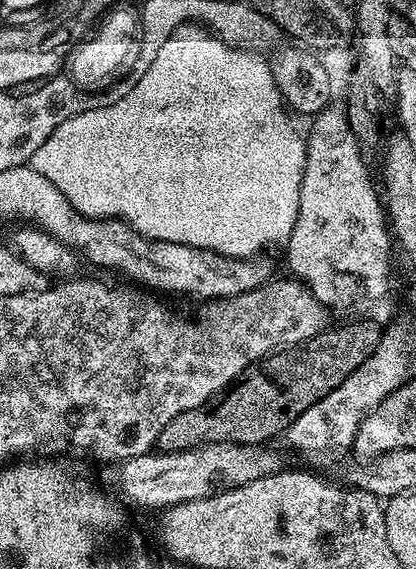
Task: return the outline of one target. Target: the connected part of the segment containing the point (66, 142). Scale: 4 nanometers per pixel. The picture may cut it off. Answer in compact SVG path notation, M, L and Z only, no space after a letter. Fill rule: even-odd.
M192 22L181 25L163 43L161 50L155 55L154 62L136 86L131 88L126 95L115 97L110 105L88 109L62 122L50 134L50 138L47 138L46 142L34 151L30 166L38 170L42 178L48 178L50 182L54 182L54 186L62 190L70 206L81 216L99 221L105 218L115 218L127 225L133 233L142 235L147 240L174 242L182 246L210 250L223 256L232 256L235 260L259 257L263 253L260 251L267 244L287 245L290 234L294 230L294 222L298 218L300 187L306 166L306 150L304 149L306 140L303 135L299 136L296 133L295 126L288 121L289 113L286 111L286 105L280 96L278 86L274 82L272 64L269 61L259 60L256 54L250 54L254 56L243 56L243 54L245 54L243 51L224 43L203 26L197 26Z

